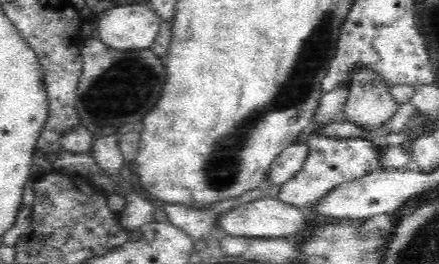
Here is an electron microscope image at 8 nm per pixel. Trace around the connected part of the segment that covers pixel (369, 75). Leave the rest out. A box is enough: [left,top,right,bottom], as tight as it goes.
[344,66,399,133]

